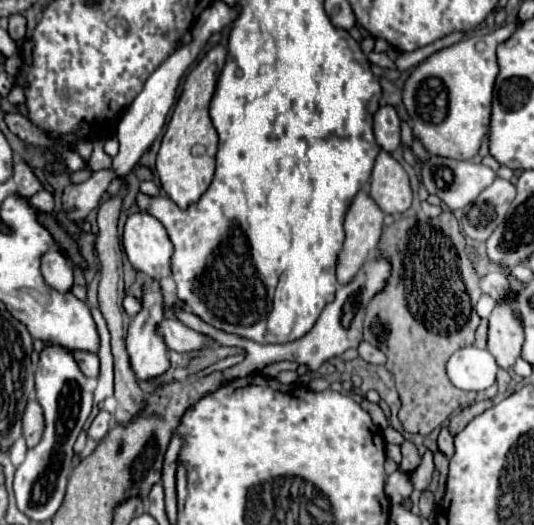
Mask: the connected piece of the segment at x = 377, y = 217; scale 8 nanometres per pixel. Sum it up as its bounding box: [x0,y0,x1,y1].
[336,193,384,285]

